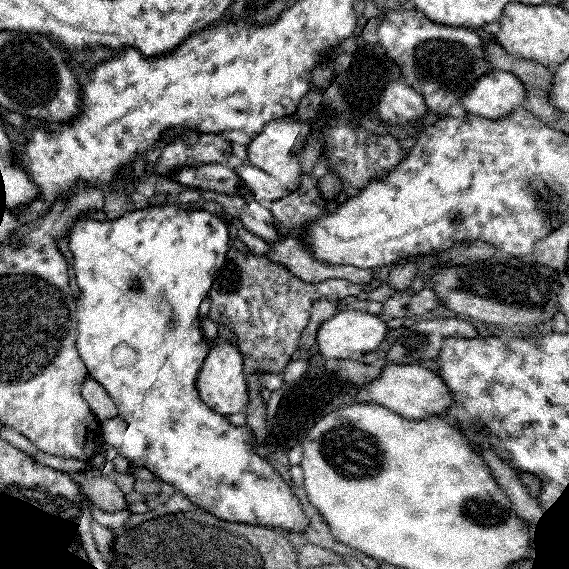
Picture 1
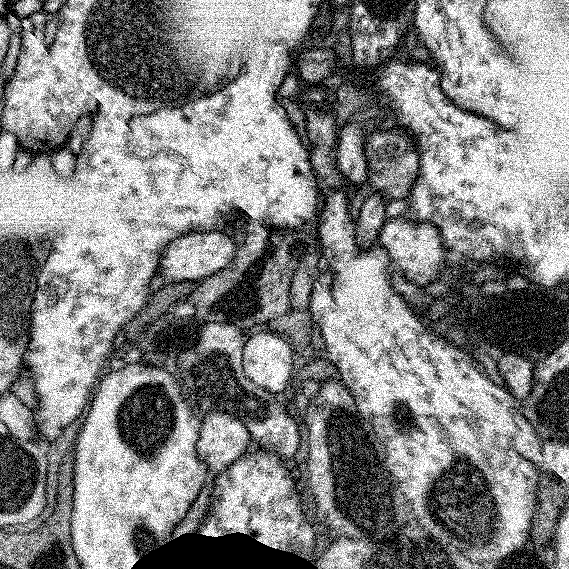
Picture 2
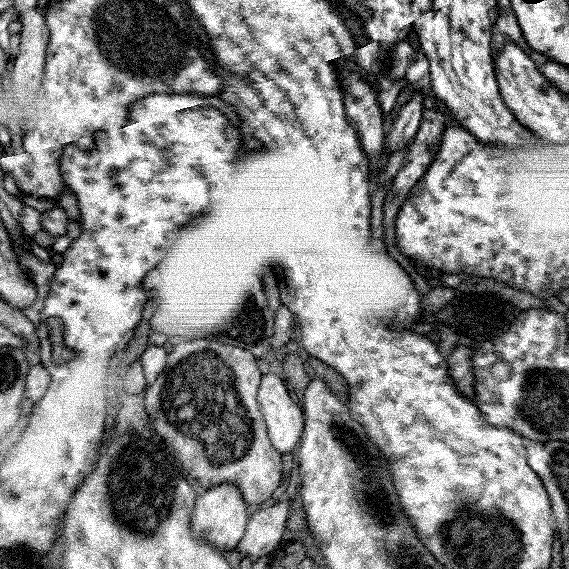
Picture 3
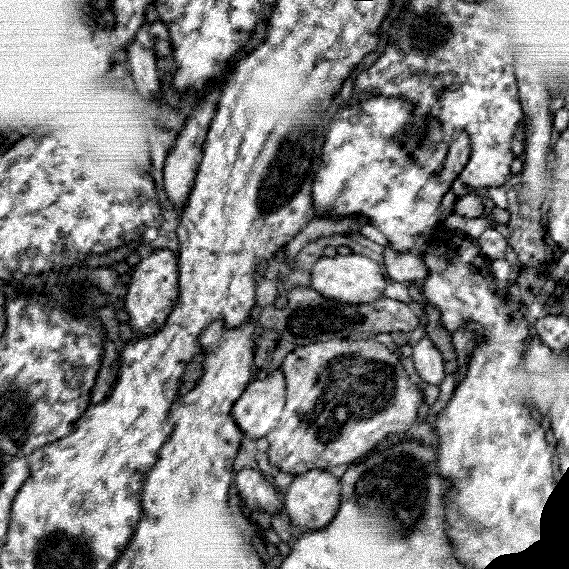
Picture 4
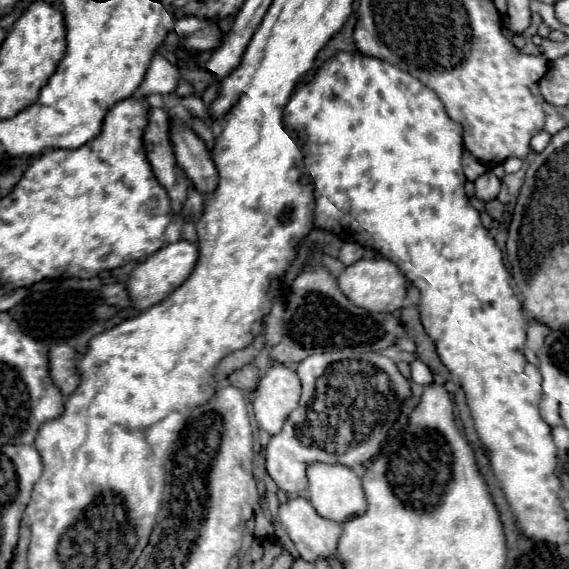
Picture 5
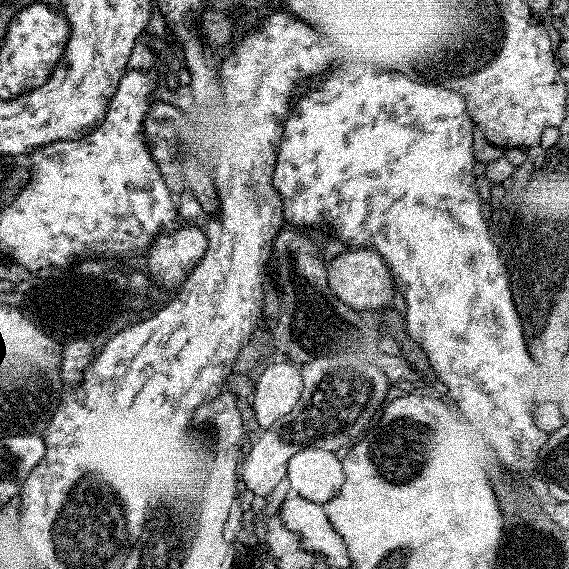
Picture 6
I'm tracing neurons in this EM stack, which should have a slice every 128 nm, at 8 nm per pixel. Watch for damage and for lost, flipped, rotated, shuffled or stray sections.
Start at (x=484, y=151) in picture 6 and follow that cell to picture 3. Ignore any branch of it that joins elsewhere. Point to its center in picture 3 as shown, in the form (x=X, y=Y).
(x=67, y=204)

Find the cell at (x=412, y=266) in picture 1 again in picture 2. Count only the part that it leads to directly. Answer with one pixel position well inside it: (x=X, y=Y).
(x=320, y=370)

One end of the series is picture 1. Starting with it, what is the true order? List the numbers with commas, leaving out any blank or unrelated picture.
1, 2, 6, 5, 3, 4

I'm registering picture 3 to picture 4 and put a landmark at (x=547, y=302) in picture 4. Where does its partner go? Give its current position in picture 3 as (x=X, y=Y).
(x=22, y=322)

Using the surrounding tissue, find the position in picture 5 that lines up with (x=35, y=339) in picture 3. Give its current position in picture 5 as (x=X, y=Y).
(x=531, y=329)

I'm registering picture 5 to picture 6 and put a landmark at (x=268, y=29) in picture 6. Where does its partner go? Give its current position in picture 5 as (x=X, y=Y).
(x=271, y=26)

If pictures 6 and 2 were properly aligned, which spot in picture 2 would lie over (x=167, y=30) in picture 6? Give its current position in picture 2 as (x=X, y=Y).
(x=393, y=55)

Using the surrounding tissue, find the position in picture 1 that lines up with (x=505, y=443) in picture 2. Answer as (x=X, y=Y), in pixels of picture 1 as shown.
(x=499, y=134)

